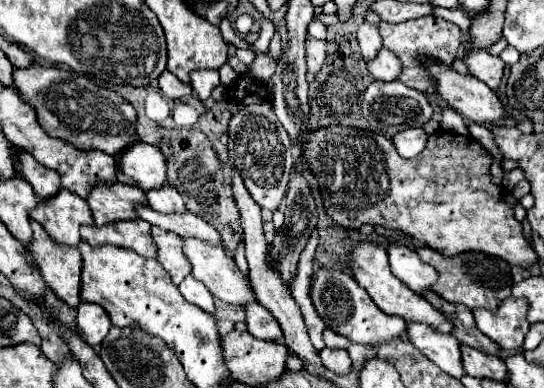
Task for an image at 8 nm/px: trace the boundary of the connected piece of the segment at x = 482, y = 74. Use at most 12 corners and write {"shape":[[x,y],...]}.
{"shape":[[486,51],[468,53],[476,79],[496,91],[506,65]]}

